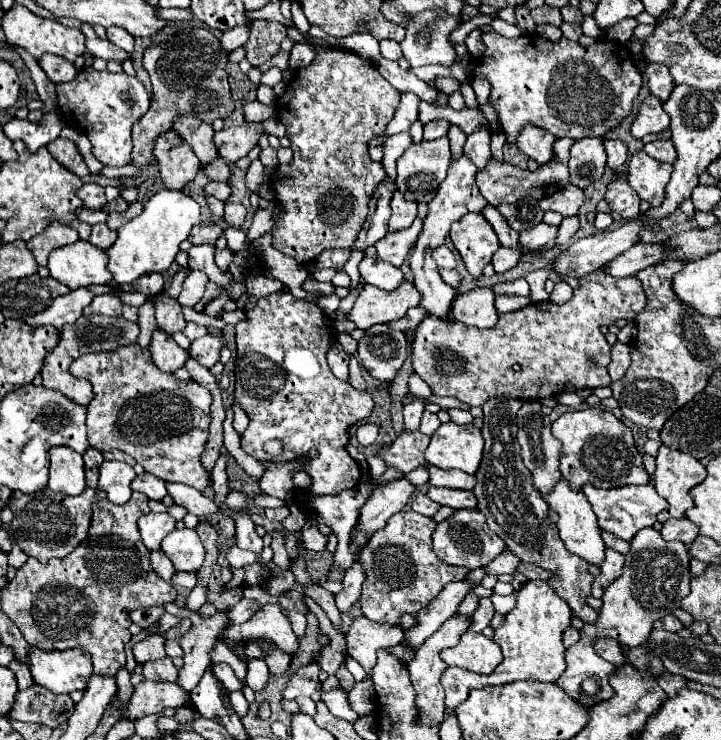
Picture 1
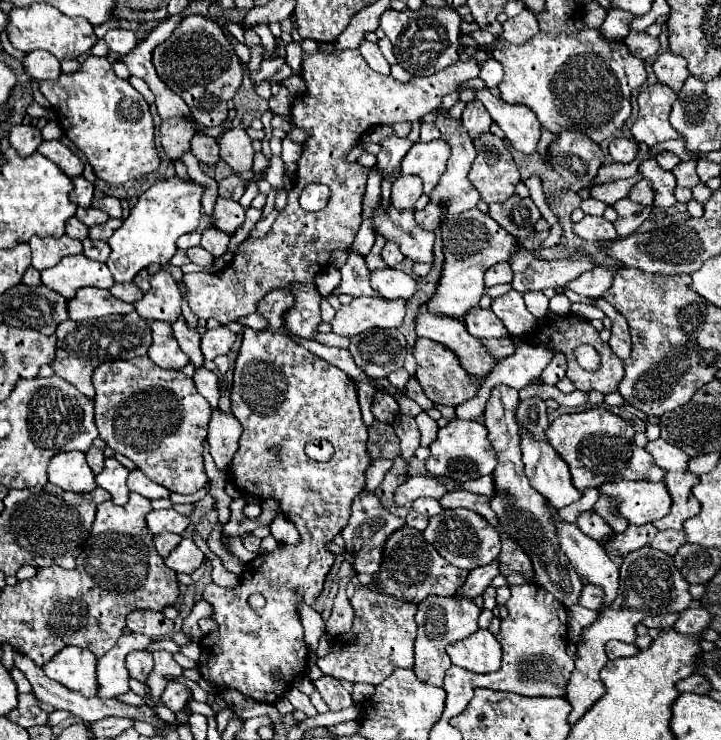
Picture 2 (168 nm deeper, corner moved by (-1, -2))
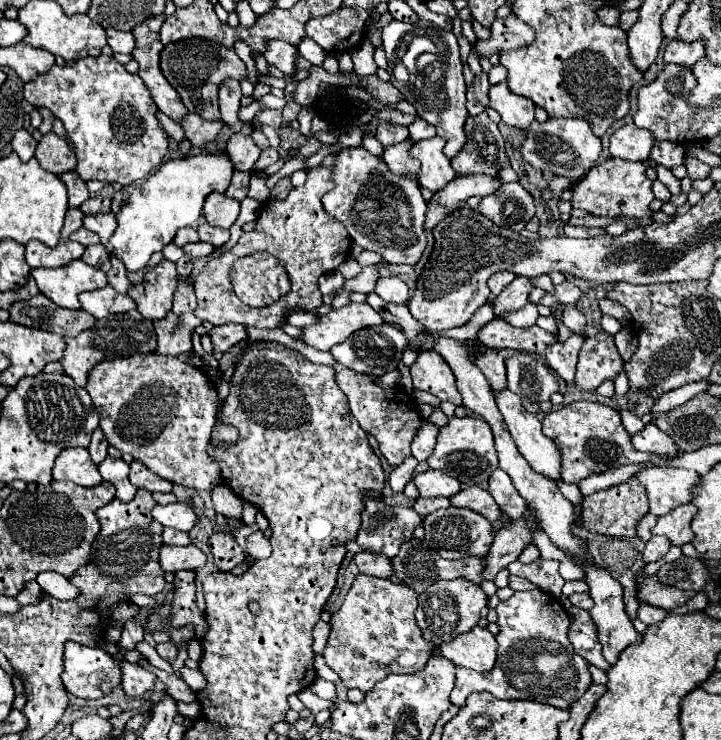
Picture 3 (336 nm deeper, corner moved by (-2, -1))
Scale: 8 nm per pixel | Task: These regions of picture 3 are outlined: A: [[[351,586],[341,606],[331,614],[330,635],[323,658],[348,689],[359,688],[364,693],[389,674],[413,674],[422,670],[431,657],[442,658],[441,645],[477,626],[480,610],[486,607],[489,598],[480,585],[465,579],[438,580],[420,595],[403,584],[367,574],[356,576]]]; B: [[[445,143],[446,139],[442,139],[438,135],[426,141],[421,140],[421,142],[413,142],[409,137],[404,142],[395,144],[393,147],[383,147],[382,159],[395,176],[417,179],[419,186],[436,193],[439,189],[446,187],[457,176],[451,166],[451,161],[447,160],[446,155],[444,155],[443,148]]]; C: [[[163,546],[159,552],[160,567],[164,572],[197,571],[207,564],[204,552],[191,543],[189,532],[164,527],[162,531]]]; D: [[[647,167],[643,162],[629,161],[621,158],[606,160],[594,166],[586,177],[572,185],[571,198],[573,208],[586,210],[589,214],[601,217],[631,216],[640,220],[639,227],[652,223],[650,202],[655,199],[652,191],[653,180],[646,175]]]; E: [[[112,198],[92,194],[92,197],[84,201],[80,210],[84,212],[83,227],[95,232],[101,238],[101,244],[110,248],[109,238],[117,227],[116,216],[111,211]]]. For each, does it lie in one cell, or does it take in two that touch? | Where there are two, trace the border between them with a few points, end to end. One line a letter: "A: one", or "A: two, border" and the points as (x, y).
A: two, border (417, 595), (417, 607), (413, 616), (422, 636), (432, 645), (431, 656)
B: two, border (413, 142), (408, 152), (420, 165), (417, 178)
C: two, border (191, 543), (186, 545), (163, 545)
D: one
E: two, border (111, 211), (86, 213), (84, 215)

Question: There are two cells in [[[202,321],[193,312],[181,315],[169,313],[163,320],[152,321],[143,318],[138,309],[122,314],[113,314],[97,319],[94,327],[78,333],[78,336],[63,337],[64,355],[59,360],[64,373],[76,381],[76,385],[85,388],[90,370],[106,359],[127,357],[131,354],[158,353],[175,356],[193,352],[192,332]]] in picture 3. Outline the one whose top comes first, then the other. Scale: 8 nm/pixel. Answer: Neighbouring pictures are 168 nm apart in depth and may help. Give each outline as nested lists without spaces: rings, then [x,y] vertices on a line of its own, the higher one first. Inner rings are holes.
[[[138,309],[122,314],[113,314],[97,319],[94,327],[78,333],[78,336],[63,337],[64,355],[59,360],[64,373],[76,381],[76,385],[85,388],[90,370],[106,359],[127,357],[131,354],[152,353],[156,351],[157,339],[153,321],[143,318]]]
[[[193,312],[181,315],[169,313],[163,320],[153,321],[157,339],[155,353],[175,356],[193,352],[192,332],[202,321]]]

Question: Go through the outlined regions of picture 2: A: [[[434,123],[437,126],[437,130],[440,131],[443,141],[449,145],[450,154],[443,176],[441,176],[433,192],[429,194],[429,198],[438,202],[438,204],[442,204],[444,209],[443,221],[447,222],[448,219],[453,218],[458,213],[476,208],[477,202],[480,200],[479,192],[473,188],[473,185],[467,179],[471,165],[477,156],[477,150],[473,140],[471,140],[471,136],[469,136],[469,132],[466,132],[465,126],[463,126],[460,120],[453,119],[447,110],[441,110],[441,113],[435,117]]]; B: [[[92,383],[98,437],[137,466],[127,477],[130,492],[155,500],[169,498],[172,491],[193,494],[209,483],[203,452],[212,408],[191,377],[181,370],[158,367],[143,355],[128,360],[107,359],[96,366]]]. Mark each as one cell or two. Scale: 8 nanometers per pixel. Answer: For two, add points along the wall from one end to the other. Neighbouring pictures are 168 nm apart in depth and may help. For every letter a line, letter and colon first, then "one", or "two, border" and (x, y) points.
A: one
B: two, border (137, 469), (148, 478), (171, 491)

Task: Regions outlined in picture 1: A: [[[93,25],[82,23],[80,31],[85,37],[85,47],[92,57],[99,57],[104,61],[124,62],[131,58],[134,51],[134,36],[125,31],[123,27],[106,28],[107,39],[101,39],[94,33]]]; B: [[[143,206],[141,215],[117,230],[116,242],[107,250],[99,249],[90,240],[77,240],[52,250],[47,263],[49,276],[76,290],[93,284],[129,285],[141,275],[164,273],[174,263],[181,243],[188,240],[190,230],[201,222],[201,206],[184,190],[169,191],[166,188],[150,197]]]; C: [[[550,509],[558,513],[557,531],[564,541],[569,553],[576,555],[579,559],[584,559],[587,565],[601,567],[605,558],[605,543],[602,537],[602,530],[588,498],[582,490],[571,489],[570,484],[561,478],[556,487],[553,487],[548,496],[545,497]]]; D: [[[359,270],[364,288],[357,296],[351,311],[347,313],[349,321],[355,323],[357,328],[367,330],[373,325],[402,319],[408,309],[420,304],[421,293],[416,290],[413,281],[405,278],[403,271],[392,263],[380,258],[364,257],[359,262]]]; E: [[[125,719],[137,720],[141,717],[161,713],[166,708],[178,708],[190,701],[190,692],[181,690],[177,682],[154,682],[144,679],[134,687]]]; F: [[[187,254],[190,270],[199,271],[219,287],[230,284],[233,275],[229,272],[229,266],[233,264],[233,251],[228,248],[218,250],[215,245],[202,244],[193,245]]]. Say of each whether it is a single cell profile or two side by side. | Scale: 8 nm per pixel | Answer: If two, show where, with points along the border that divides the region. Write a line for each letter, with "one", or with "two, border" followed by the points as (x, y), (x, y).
A: two, border (106, 40), (118, 46), (130, 54)
B: two, border (106, 250), (105, 253), (108, 257), (106, 268), (111, 274), (113, 282)
C: one
D: two, border (404, 277), (391, 290), (364, 283)
E: one
F: two, border (216, 248), (214, 251), (214, 262), (223, 271), (228, 272)

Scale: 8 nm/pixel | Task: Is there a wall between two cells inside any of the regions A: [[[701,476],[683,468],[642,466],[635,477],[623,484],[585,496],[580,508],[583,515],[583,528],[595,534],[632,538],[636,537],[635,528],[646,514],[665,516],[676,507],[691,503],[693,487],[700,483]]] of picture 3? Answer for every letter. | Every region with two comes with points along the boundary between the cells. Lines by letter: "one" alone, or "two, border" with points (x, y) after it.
A: two, border (634, 478), (645, 492), (649, 512)

